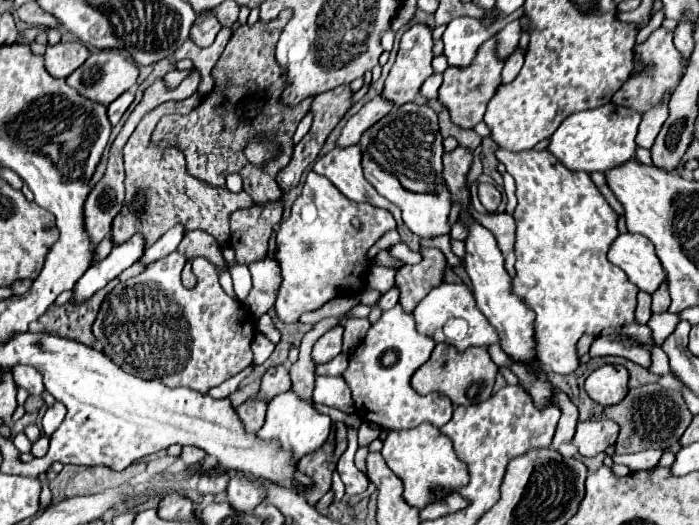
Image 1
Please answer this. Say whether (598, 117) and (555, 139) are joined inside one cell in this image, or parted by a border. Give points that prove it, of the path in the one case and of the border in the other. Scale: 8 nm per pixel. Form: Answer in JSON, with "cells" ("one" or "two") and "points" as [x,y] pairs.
{"cells":"one","points":[[582,133],[563,130]]}

